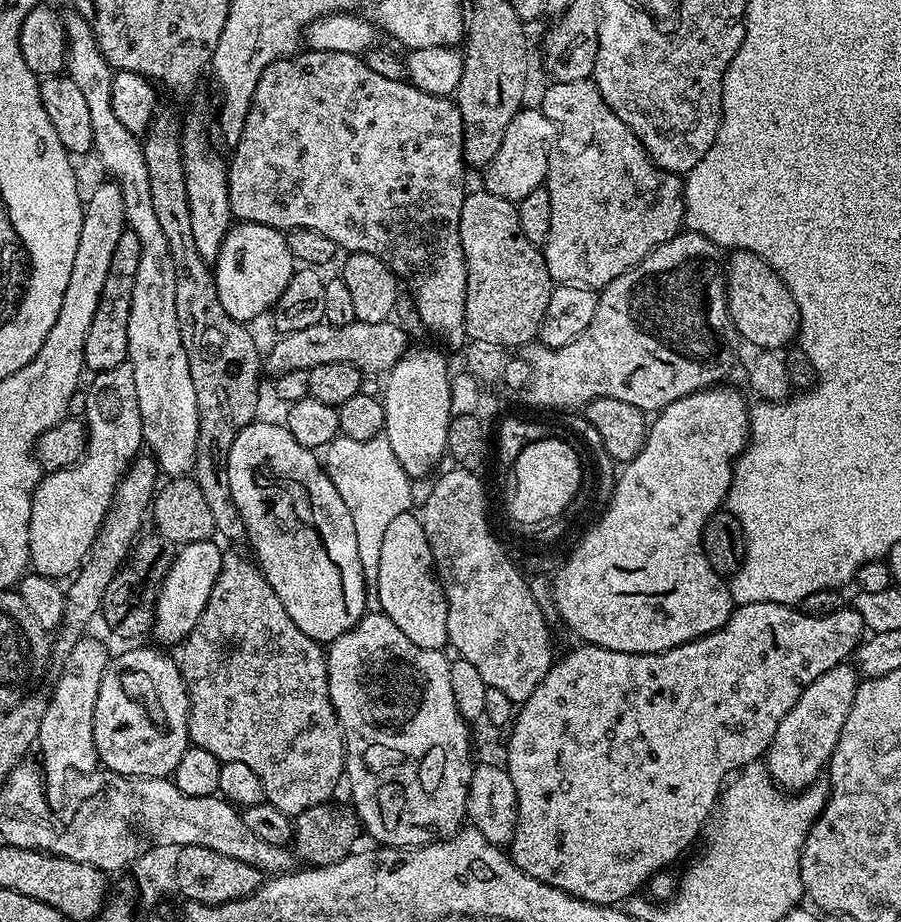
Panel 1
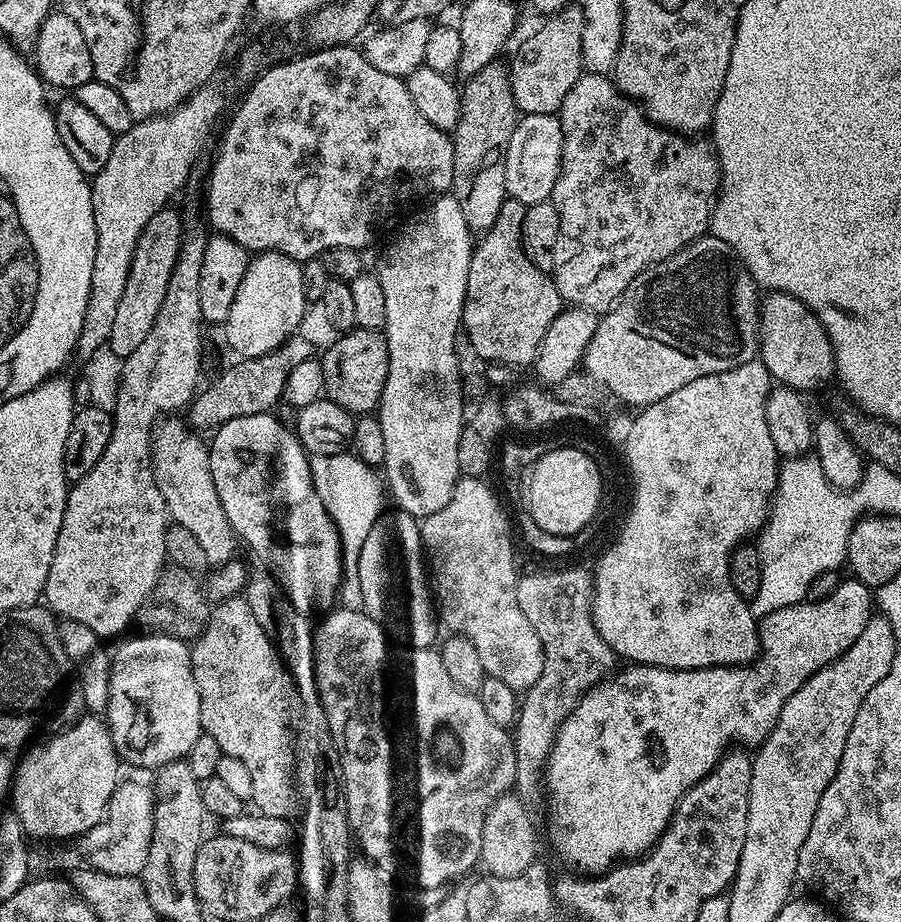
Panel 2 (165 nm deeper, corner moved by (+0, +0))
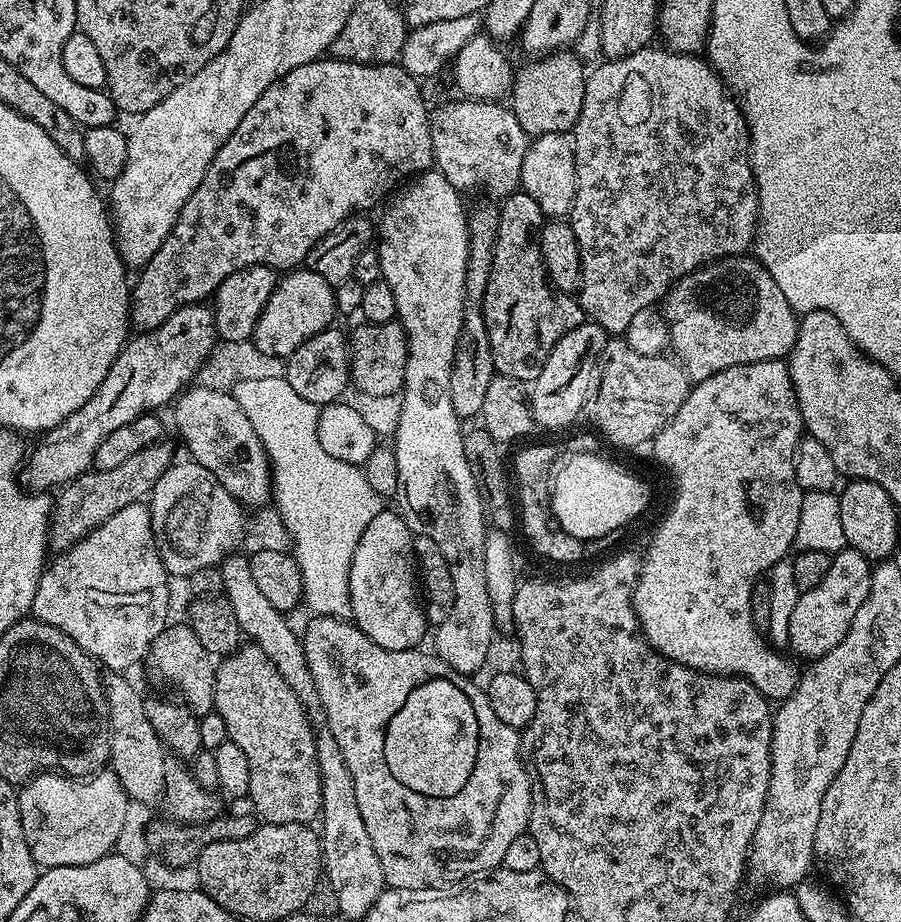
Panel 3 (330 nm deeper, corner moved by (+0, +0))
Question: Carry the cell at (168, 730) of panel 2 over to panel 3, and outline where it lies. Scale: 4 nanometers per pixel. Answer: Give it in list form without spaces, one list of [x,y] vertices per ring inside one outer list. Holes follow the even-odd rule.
[[[187,623],[174,624],[165,627],[164,632],[154,638],[146,657],[146,665],[154,679],[165,680],[170,687],[177,688],[180,691],[179,699],[199,718],[213,711],[217,665],[213,657],[208,655],[206,646],[198,642],[198,634],[194,634],[192,627]]]

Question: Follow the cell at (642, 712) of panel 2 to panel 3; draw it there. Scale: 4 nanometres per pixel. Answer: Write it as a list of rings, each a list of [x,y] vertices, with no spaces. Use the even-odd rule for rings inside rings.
[[[846,546],[835,553],[822,582],[812,590],[800,593],[794,614],[790,614],[788,648],[805,656],[808,662],[834,650],[834,646],[846,638],[846,630],[850,630],[850,622],[854,622],[858,606],[862,606],[862,602],[866,602],[866,594],[870,594],[872,569],[869,559],[854,548]]]

